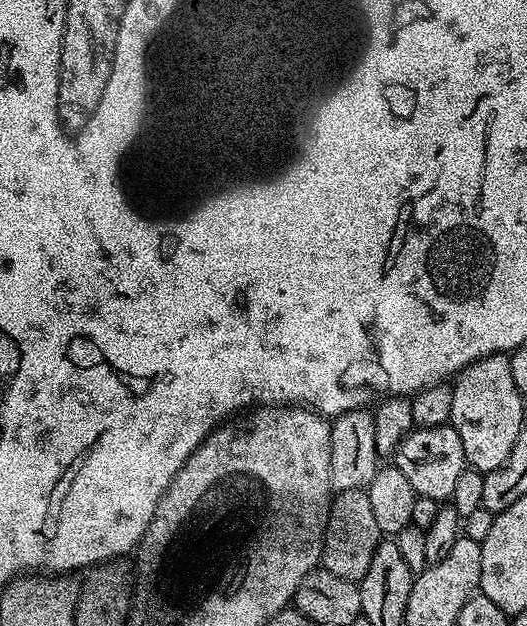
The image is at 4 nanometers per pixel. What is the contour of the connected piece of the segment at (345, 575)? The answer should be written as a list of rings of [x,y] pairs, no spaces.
[[[342,490],[332,499],[329,519],[325,521],[320,565],[343,580],[360,583],[367,568],[371,568],[371,560],[382,541],[383,535],[379,524],[375,524],[368,493],[365,490]]]

